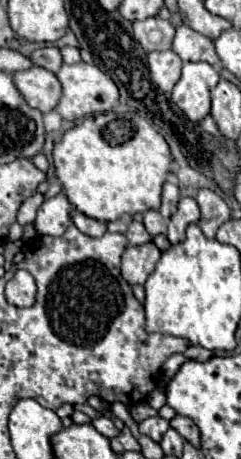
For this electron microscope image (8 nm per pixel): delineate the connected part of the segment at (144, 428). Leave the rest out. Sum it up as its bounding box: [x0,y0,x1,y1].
[138,416,170,442]

